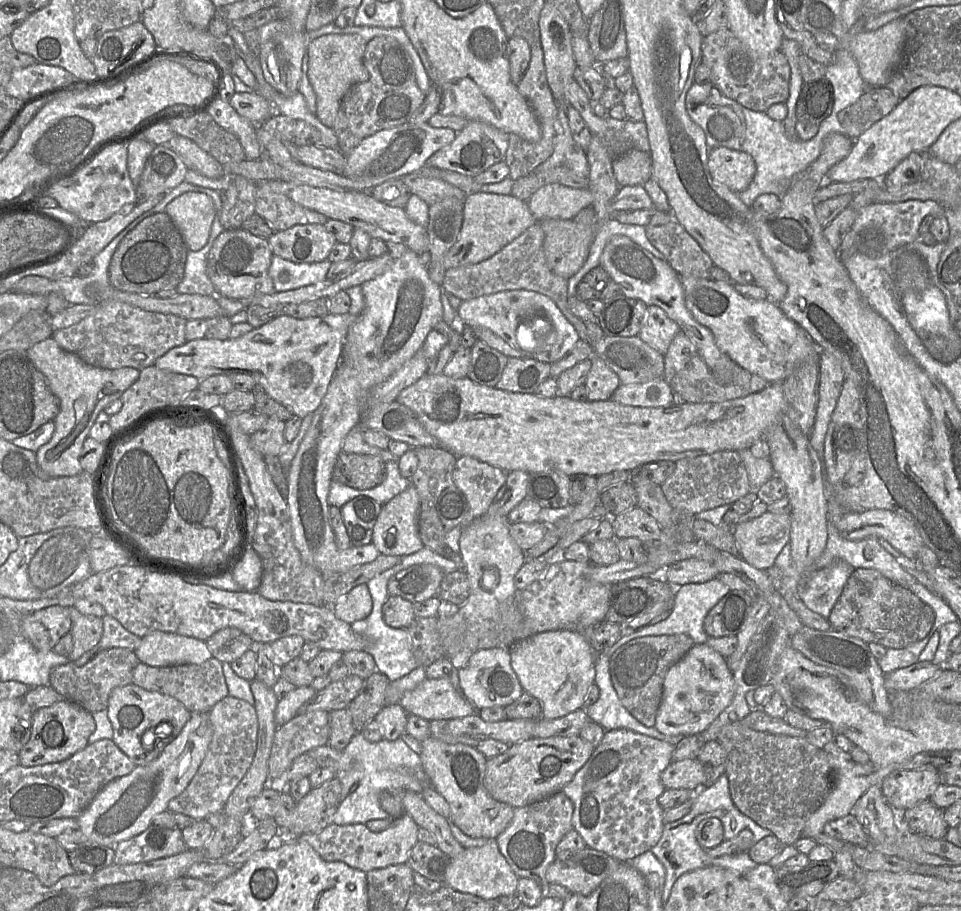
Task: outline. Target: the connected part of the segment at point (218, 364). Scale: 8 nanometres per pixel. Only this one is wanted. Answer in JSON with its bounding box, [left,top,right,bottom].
[154,312,357,419]

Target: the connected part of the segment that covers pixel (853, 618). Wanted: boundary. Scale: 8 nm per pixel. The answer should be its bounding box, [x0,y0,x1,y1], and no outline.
[828,569,934,649]

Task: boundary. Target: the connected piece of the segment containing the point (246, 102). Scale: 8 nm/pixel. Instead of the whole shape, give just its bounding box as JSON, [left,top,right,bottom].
[229,91,274,127]

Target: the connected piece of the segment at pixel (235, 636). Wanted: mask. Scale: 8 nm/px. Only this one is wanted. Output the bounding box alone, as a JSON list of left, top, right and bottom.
[206,627,256,664]

